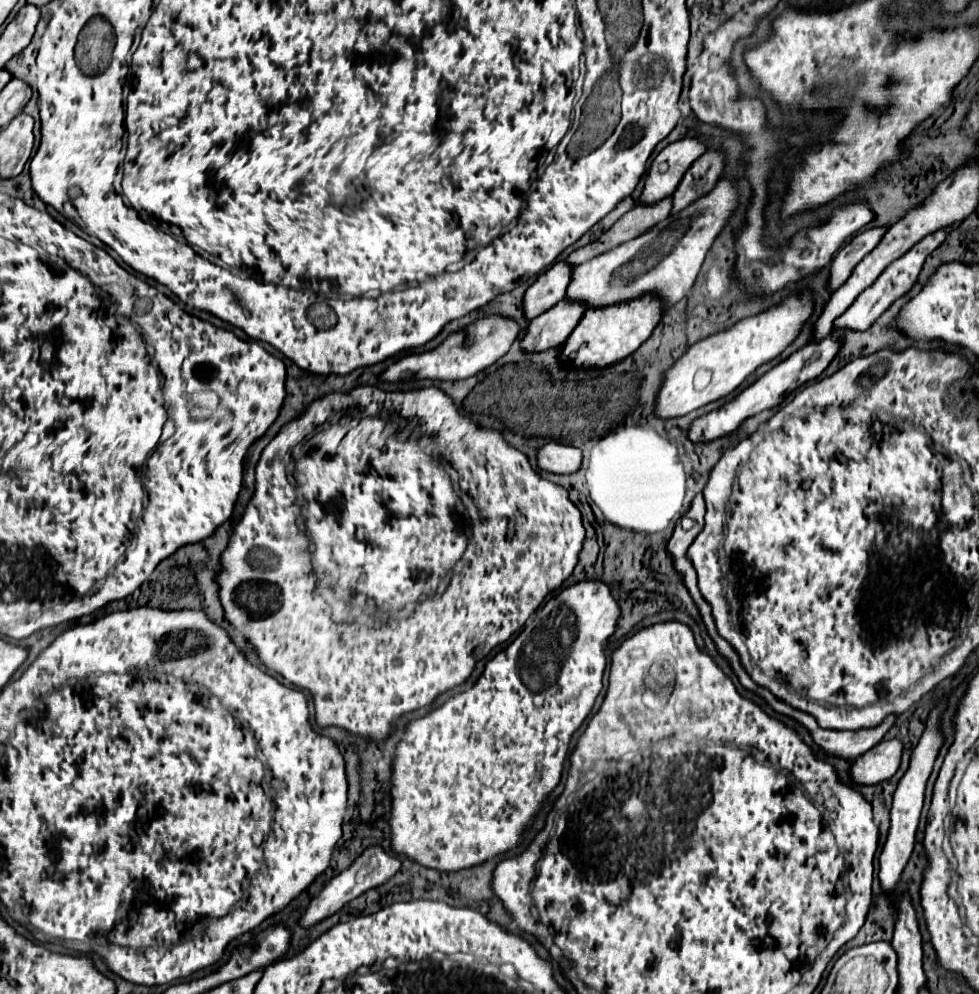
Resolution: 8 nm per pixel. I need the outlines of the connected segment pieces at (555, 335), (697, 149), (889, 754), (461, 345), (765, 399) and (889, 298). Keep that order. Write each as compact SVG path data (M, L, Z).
M558 301L552 309L544 311L536 319L528 321L528 331L522 347L526 351L544 351L548 347L562 345L574 327L580 323L588 305L582 301Z
M684 137L680 141L670 143L652 161L640 201L654 203L672 195L676 191L676 185L680 185L688 167L704 153L706 145L694 137Z
M900 739L878 743L876 747L866 751L852 763L850 767L852 779L864 785L874 785L874 783L890 779L900 767L902 751L904 747Z
M488 315L476 319L476 323L468 325L466 329L450 333L440 347L424 353L410 353L400 357L394 365L390 365L384 373L384 381L398 381L398 379L408 379L408 375L416 375L418 379L446 379L446 381L458 381L472 377L480 373L482 369L490 367L496 363L502 355L508 353L512 343L518 339L522 327L520 321L514 317L504 317L504 315Z
M824 337L820 341L812 341L808 345L804 345L802 349L798 349L796 353L792 353L786 361L778 363L776 367L772 367L768 373L764 373L756 383L752 383L750 387L746 387L734 401L722 405L720 409L700 417L698 421L694 421L694 425L690 427L690 439L692 441L712 441L716 437L724 437L728 433L732 433L746 417L752 417L764 409L772 409L778 407L778 401L782 401L784 395L792 393L794 387L800 387L812 379L816 379L828 365L830 361L836 357L836 353L842 347L842 339L832 339L832 337Z
M948 225L948 229L938 229L936 233L924 237L922 241L918 241L904 257L898 257L898 259L894 261L894 265L888 265L888 269L884 269L884 273L874 281L874 285L868 287L868 289L864 289L864 291L858 295L858 299L852 303L852 307L850 307L840 319L834 321L834 325L836 325L838 329L856 329L856 331L868 329L898 297L902 297L904 293L910 291L910 287L912 287L912 285L916 283L916 279L918 279L918 273L920 273L920 269L922 269L926 257L932 253L932 249L936 249L936 245L940 245L940 241L944 241L944 237L946 237L952 229L956 229L956 225Z

